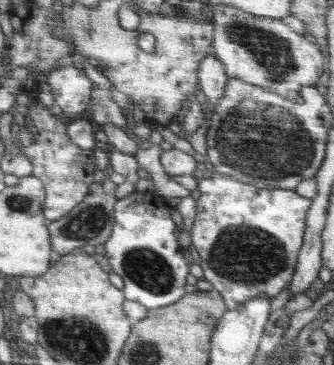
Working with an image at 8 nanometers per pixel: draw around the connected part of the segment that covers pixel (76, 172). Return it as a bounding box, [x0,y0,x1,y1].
[21,101,97,222]

